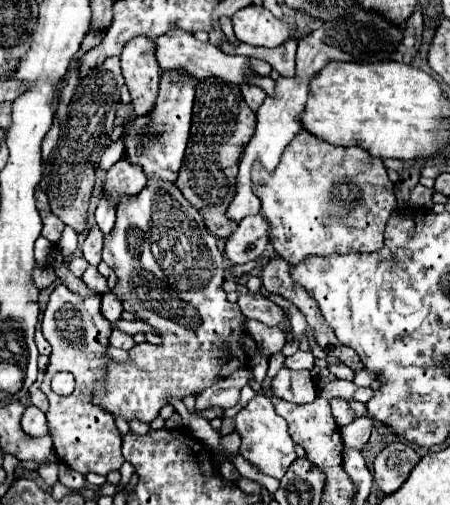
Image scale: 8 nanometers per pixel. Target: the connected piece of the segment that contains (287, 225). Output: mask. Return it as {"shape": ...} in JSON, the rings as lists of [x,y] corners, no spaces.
{"shape":[[[301,131],[301,133],[297,133],[293,137],[293,141],[285,149],[285,155],[281,157],[281,163],[277,165],[277,169],[275,169],[273,175],[261,171],[261,167],[253,167],[253,183],[257,183],[257,197],[261,199],[261,213],[265,215],[265,219],[269,219],[269,223],[273,227],[273,231],[271,231],[271,245],[273,245],[275,253],[279,257],[283,257],[293,267],[299,265],[309,255],[325,255],[327,257],[327,255],[335,255],[335,253],[343,255],[343,253],[353,253],[353,251],[357,251],[357,253],[375,253],[375,251],[379,251],[381,245],[383,245],[385,223],[391,217],[391,213],[395,211],[395,207],[397,207],[395,185],[389,181],[387,169],[385,169],[385,165],[383,165],[383,161],[379,157],[371,157],[367,151],[363,151],[359,147],[333,147],[327,141],[317,139],[315,135],[305,133],[305,131]]]}

